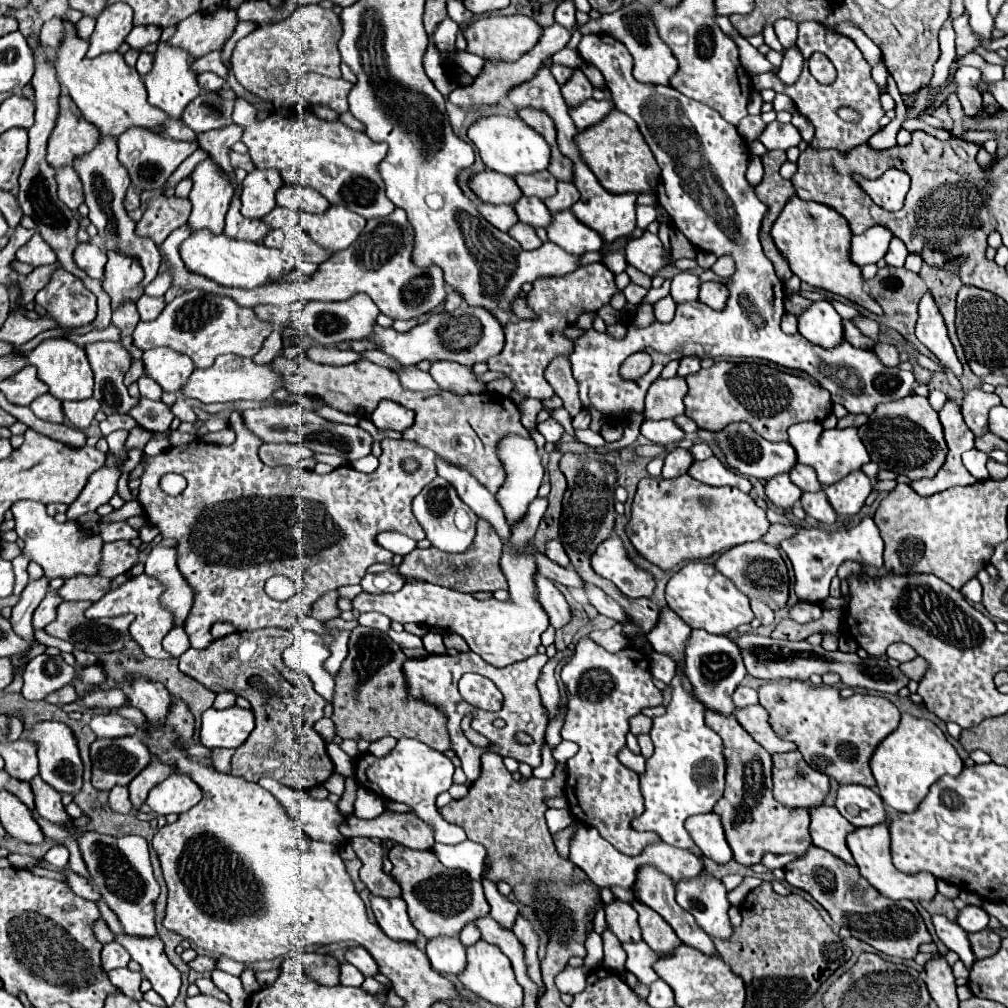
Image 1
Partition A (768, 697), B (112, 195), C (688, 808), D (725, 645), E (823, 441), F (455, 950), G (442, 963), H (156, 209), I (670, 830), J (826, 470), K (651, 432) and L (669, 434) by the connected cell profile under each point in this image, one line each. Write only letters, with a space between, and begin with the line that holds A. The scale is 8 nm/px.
A
B
C I
D
E J
F G
H
K L

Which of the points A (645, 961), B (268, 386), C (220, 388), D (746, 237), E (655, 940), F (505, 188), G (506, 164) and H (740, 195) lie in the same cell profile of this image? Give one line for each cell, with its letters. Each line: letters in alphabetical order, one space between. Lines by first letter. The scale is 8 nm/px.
A
B C
D H
E
F
G

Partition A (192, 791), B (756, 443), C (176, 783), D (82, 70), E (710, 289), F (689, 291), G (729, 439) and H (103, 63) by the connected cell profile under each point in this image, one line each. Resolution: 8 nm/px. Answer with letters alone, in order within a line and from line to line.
A C
B G
D H
E
F

